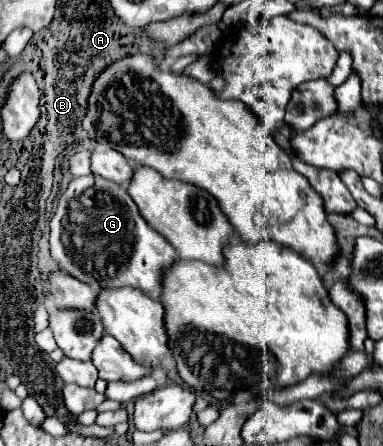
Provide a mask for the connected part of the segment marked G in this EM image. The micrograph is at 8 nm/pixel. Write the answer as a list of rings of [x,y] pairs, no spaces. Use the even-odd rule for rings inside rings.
[[[94,174],[72,178],[66,192],[60,196],[56,214],[50,220],[50,252],[60,270],[90,284],[94,290],[132,286],[144,290],[154,300],[160,296],[162,270],[176,260],[176,250],[164,240],[164,236],[160,236],[148,226],[148,222],[144,222],[126,188]]]

